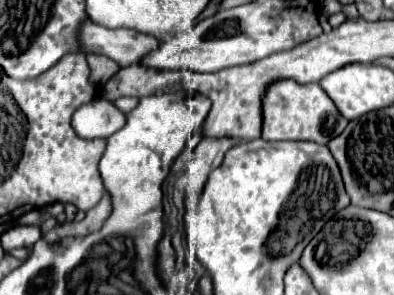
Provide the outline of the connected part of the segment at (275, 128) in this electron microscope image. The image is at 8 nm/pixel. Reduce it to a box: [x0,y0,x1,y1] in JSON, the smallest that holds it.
[262,80,348,144]

